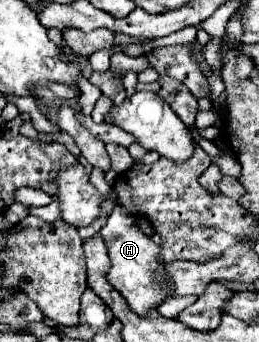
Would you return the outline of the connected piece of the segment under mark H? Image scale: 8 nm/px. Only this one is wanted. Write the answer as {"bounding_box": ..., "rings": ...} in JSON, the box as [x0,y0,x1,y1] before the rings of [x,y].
{"bounding_box":[99,204,167,314],"rings":[[[115,204],[113,212],[107,216],[107,222],[99,230],[99,234],[107,246],[107,256],[111,262],[105,276],[123,294],[123,298],[137,314],[147,314],[147,310],[155,308],[161,300],[167,298],[167,294],[159,294],[159,286],[151,282],[151,270],[159,270],[157,244],[135,226],[133,214],[129,214],[121,204]]]}

